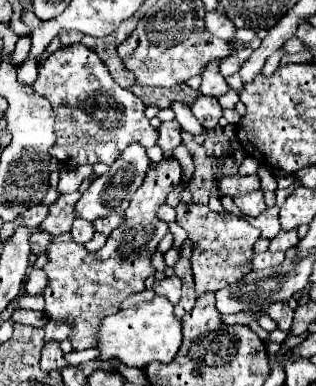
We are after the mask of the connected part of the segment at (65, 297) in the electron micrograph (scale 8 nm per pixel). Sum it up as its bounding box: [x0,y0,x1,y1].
[44,158,182,350]

